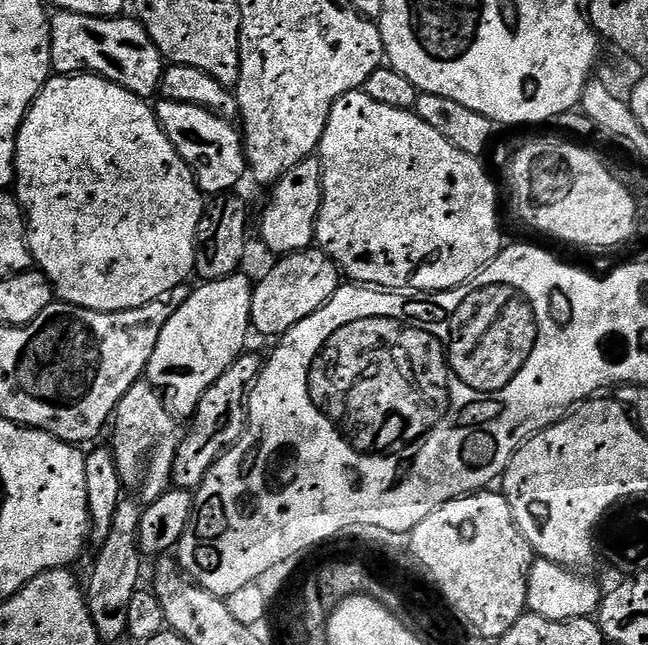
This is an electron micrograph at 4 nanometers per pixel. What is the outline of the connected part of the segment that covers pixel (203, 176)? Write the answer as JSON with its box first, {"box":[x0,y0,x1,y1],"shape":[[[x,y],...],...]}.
{"box":[154,99,246,194],"shape":[[[161,99],[159,103],[154,108],[158,122],[170,138],[174,150],[178,150],[180,157],[188,163],[200,191],[205,194],[231,193],[235,189],[232,187],[246,176],[244,141],[237,125],[202,106],[179,104],[166,99]]]}

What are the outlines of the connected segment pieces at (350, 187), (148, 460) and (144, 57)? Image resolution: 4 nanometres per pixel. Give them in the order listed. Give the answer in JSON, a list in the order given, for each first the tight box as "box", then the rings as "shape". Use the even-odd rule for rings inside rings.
[{"box":[315,90,502,294],"shape":[[[363,90],[342,94],[334,102],[330,110],[330,118],[326,130],[320,139],[318,157],[320,156],[319,171],[322,173],[322,187],[324,198],[320,202],[320,213],[316,219],[315,243],[319,251],[325,252],[337,268],[349,281],[361,286],[375,286],[381,290],[424,290],[426,294],[451,291],[459,284],[473,279],[502,251],[500,244],[500,216],[496,213],[496,184],[488,177],[486,169],[480,165],[481,161],[470,154],[462,154],[458,146],[446,142],[434,126],[426,126],[422,118],[418,118],[415,111],[394,110],[394,106],[382,106],[382,102],[374,102]]]},{"box":[110,378,182,501],"shape":[[[141,378],[137,384],[130,386],[130,390],[126,390],[126,394],[118,402],[110,424],[110,447],[114,462],[124,485],[141,484],[144,487],[145,501],[157,500],[163,492],[169,491],[174,458],[178,454],[182,435],[182,428],[176,424],[179,424],[177,417],[172,415],[164,397],[147,379]]]},{"box":[50,11,166,97],"shape":[[[53,11],[50,16],[52,66],[60,74],[91,74],[113,80],[135,96],[155,97],[166,61],[139,19],[87,16],[77,12]]]}]

